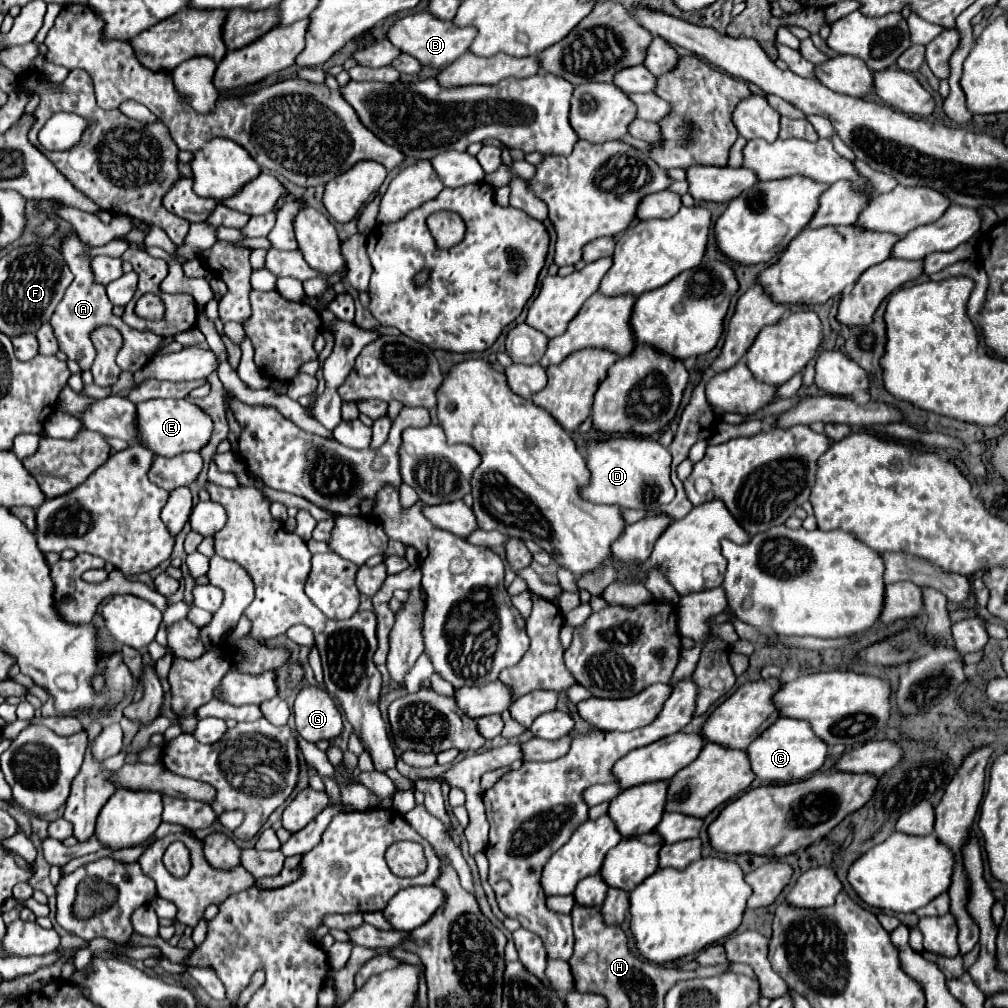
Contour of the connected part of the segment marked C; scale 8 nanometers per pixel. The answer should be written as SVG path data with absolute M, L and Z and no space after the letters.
M796 718L776 720L748 746L748 756L754 774L760 780L768 780L768 782L802 780L824 764L826 754L828 754L828 746L824 744L824 740L812 734L812 726L806 720L796 720Z

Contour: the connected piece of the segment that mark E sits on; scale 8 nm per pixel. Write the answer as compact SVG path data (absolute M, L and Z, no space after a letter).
M146 400L136 404L136 432L140 444L156 456L176 456L206 446L212 436L212 420L188 400Z

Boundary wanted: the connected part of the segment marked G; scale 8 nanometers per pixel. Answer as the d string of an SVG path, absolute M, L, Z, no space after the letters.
M304 686L294 702L296 730L308 742L334 740L342 732L342 714L320 686Z

